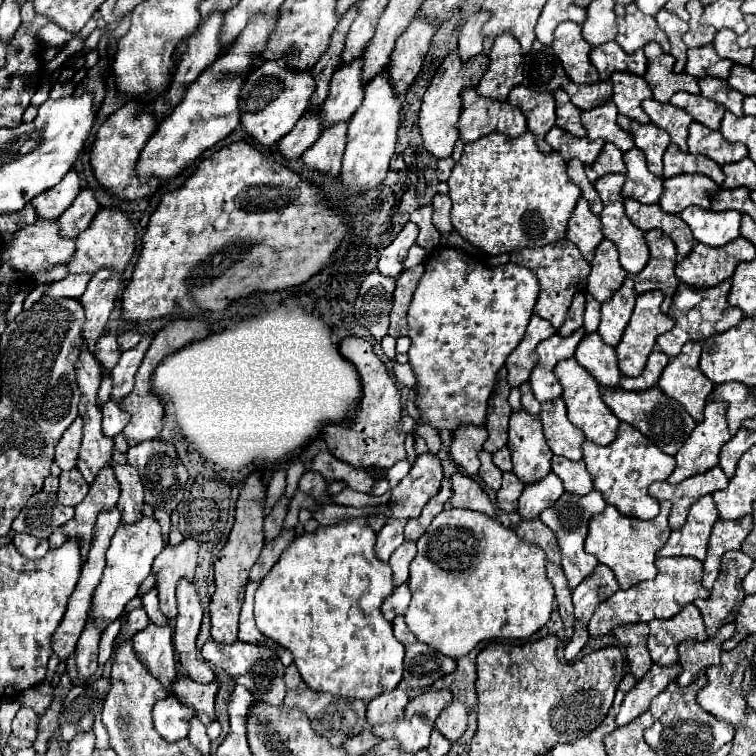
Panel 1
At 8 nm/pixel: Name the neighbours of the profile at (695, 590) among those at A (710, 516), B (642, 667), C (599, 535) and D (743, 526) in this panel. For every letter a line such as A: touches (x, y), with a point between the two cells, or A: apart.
A: touches (680, 556)
B: touches (629, 623)
C: touches (644, 579)
D: touches (701, 578)

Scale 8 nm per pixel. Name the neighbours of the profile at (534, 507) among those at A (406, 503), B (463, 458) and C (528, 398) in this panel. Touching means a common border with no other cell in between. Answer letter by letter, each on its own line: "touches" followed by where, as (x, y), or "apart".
A: apart
B: apart
C: apart

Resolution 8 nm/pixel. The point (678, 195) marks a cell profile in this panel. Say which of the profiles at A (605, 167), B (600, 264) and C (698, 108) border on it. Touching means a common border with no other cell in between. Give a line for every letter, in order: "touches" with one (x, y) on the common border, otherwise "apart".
A: apart
B: apart
C: apart

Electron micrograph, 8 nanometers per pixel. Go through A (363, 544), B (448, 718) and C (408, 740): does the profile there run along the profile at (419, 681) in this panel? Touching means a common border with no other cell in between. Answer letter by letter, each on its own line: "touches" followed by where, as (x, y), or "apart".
A: touches (404, 650)
B: apart
C: apart

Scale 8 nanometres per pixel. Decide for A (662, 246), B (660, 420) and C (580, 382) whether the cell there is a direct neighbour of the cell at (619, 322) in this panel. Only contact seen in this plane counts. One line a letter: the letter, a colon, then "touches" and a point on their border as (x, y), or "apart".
A: touches (634, 284)
B: apart
C: apart

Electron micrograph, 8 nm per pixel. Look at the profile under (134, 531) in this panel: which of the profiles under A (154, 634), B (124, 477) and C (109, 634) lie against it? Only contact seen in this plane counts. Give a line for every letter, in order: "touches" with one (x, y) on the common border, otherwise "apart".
A: apart
B: touches (134, 523)
C: touches (109, 624)

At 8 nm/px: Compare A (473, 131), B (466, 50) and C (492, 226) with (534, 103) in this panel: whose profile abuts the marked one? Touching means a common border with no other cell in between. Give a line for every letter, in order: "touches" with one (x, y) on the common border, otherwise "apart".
A: touches (521, 112)
B: apart
C: touches (537, 145)

